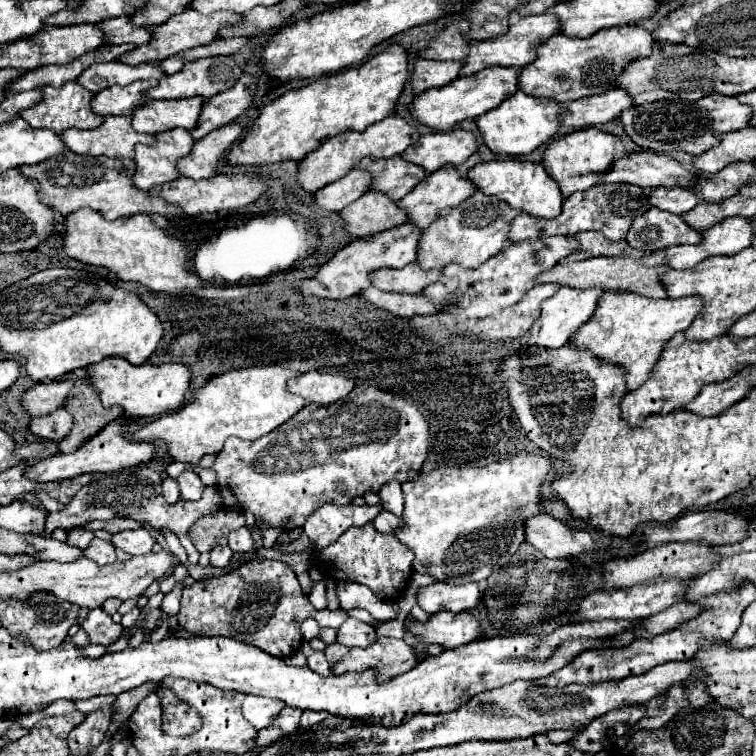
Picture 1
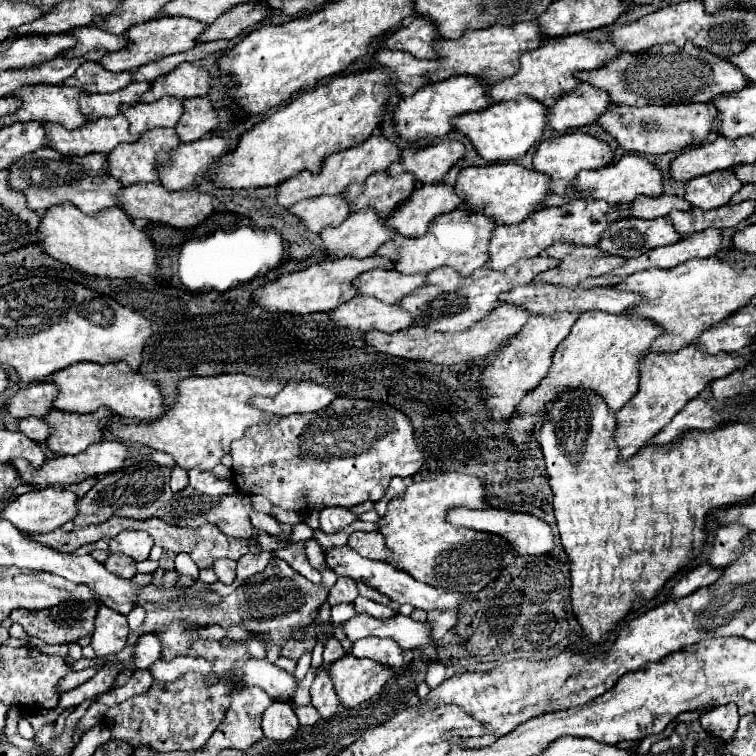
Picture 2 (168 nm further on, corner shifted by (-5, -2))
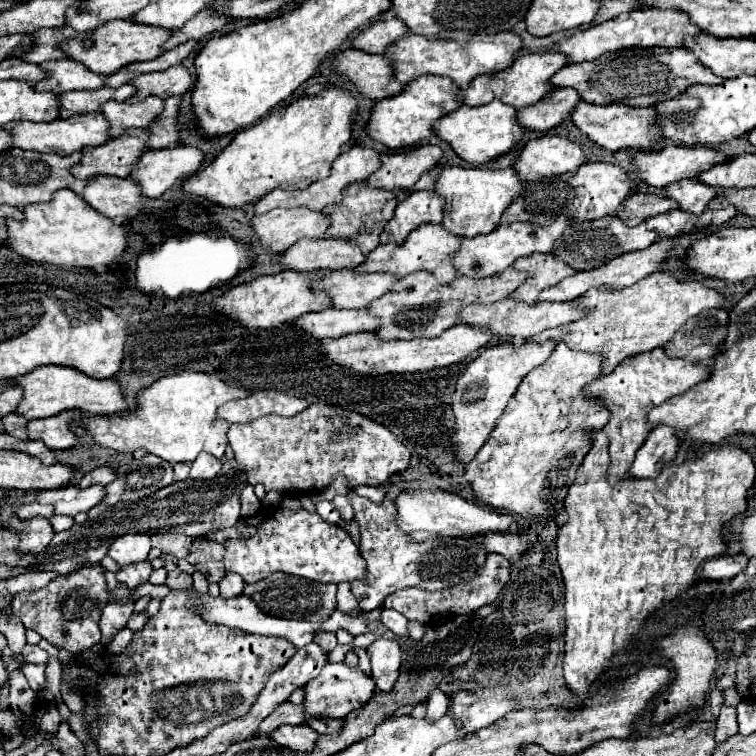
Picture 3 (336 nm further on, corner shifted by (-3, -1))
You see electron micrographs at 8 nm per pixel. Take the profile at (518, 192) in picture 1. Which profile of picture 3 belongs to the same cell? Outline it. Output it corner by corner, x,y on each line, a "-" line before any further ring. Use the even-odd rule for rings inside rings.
446,167
438,179
434,191
444,197
442,225
460,237
476,237
480,233
494,231
504,209
522,191
522,181
514,169
484,169
484,167

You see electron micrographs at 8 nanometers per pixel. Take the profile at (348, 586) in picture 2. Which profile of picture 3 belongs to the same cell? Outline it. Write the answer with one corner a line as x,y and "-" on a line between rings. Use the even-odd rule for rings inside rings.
392,485
382,503
368,501
354,491
348,493
348,501
352,503
352,509
356,513
354,519
360,527
358,549
366,559
366,579
358,579
358,583
352,583
351,590
364,613
382,607
384,599
396,589
420,587
436,591
442,587
450,587
458,581
468,581
486,559
486,551
466,539
432,539
426,543
414,543
408,533
402,533
396,525
396,507
392,503
392,497
398,495
398,491
400,489

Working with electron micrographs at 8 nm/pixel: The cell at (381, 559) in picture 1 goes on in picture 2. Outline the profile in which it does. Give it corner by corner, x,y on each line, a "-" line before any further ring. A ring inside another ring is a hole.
352,532
348,538
348,546
370,560
390,560
392,556
380,532

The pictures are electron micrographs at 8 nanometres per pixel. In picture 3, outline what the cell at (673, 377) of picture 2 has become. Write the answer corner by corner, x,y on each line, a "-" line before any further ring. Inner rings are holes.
654,349
650,353
634,355
620,363
618,369
614,369
610,375
604,375
584,387
588,397
600,399
608,411
610,419
606,427
602,429
608,437
608,453
610,453
610,467
608,467
608,479
610,485
618,483
628,475
628,469
632,467
636,451
646,441
650,429
646,423
646,413
664,401
682,395
690,387
706,381
710,375
710,367
688,363
684,359
670,359
662,349

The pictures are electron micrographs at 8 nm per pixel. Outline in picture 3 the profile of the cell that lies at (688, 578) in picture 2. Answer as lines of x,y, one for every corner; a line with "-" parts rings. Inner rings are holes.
722,555
722,557
710,559
704,563
702,577
710,579
710,581
732,579
746,569
746,563
748,563
746,555

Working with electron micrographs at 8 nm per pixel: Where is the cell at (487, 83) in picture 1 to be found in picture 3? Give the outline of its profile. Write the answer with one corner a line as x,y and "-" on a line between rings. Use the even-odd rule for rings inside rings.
422,75
418,79
412,79
410,83
404,85
400,95
392,95
374,103
370,119
366,123
366,133
368,137
386,145
388,149
412,147
414,143
428,139
432,135
434,121
438,121
442,115
448,115
458,105
462,105
460,101
456,101
456,95
458,87
448,77

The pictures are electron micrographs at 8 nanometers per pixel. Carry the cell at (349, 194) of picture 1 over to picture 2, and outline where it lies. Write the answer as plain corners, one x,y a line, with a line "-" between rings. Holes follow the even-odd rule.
342,194
334,196
316,196
308,200
300,200
290,208
312,232
320,232
326,226
336,226
346,220
350,214
350,204

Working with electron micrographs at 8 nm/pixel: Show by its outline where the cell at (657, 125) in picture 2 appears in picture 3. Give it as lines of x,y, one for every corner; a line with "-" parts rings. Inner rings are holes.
580,101
574,111
570,113
572,123
596,145
608,149
608,151
618,151
626,147
634,149
648,149
652,143
660,141
660,127
656,125
656,113
652,107
630,107
630,105
592,105
586,101

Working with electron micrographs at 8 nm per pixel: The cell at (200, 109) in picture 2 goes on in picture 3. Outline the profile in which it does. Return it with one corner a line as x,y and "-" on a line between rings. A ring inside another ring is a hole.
170,97
164,101
164,113
154,119
148,127
150,147
148,149
166,149
174,147
178,141
178,105
180,97

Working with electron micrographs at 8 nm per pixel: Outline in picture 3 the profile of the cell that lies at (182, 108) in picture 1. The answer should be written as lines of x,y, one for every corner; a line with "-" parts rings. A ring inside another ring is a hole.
158,97
144,99
142,103
118,103
108,101
102,107
102,115
110,123
110,135
118,137
130,127
148,127
164,109
164,101

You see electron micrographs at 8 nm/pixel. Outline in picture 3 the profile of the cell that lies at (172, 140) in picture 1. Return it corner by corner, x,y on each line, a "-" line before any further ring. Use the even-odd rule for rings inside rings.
130,129
120,137
110,139
110,143
104,143
102,147
86,147
80,163
70,167
70,173
76,179
88,179
94,175
128,177
134,163
146,151
146,141
146,129

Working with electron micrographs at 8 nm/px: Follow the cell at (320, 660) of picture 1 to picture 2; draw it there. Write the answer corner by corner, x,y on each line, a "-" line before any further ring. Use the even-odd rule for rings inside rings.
322,668
316,674
316,680
310,688
310,696
312,696
312,706
322,714
322,718
330,718
336,712
340,702
338,702
332,678
326,668

